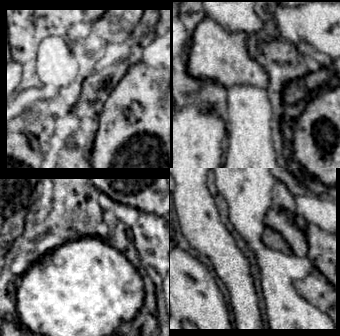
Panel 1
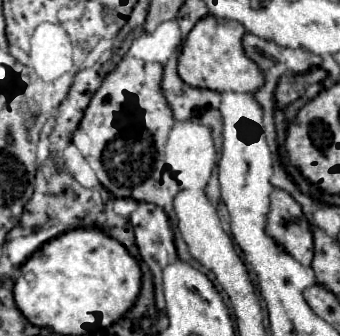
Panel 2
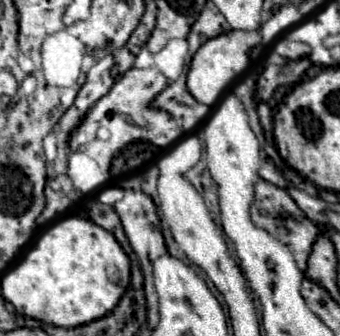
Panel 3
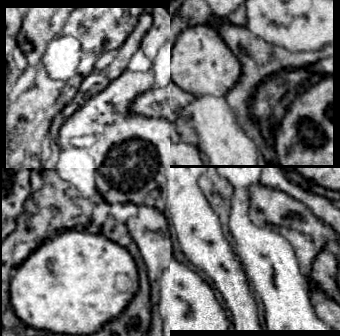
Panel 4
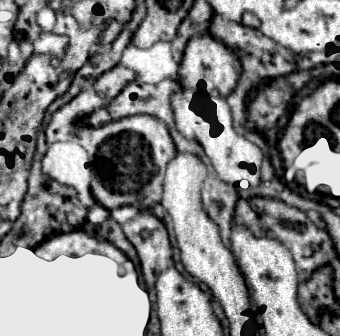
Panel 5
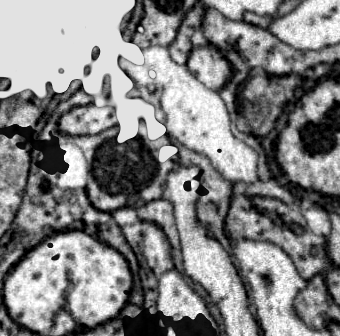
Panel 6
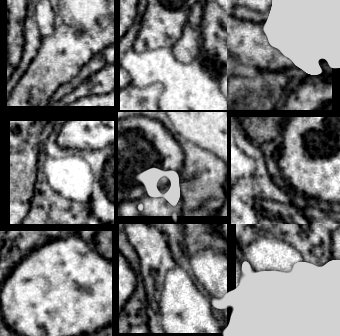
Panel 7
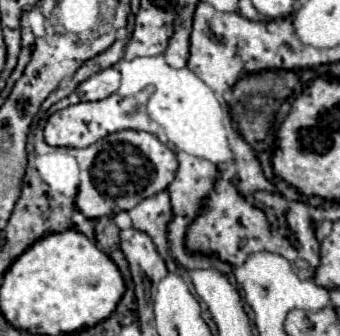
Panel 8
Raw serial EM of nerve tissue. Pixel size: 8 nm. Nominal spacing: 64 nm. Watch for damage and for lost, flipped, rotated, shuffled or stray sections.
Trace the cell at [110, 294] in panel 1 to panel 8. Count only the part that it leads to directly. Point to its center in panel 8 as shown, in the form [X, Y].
[63, 283]

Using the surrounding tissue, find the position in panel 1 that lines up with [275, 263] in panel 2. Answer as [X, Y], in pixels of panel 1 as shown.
[270, 255]

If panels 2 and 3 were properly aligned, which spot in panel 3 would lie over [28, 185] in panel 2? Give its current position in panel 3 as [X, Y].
[40, 199]

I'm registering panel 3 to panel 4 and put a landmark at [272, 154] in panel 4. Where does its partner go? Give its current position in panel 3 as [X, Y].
[270, 146]

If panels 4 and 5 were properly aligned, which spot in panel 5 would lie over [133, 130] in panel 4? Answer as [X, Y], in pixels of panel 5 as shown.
[127, 122]

